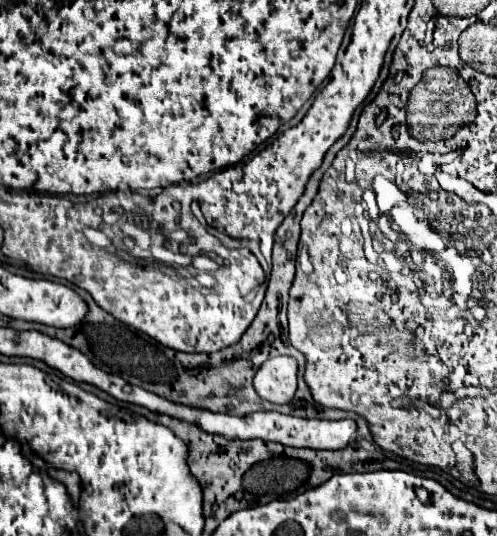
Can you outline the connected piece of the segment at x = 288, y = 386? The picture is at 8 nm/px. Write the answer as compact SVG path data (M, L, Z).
M289 355L267 359L253 379L255 391L261 399L271 403L289 403L297 391L297 361Z

